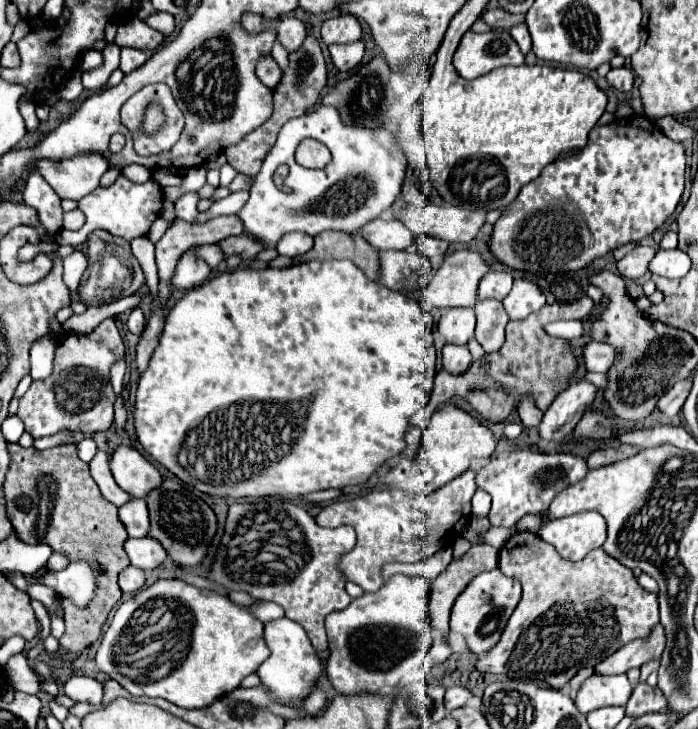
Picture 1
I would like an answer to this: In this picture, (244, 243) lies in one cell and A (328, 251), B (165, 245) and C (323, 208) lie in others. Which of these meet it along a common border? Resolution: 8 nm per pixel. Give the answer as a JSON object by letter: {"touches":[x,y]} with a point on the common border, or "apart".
{"A":"apart","B":{"touches":[230,237]},"C":{"touches":[254,239]}}

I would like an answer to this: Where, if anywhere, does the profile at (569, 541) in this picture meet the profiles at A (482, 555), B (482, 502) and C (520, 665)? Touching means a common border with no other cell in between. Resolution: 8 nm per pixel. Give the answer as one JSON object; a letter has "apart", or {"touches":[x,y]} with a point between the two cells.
{"A":"apart","B":"apart","C":{"touches":[559,553]}}

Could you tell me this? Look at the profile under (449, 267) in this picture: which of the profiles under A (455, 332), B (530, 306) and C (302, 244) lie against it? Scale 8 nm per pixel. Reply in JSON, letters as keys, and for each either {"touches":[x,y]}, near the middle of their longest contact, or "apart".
{"A":{"touches":[458,307]},"B":"apart","C":"apart"}

